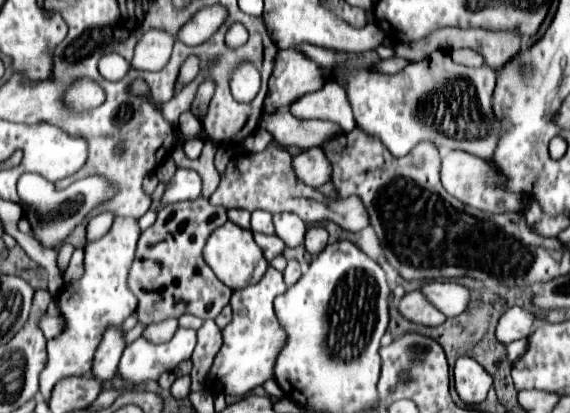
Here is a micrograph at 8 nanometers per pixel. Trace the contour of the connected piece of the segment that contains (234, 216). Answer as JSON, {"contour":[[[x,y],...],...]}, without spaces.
{"contour":[[[227,210],[227,218],[239,228],[249,228],[249,212],[247,210]]]}

